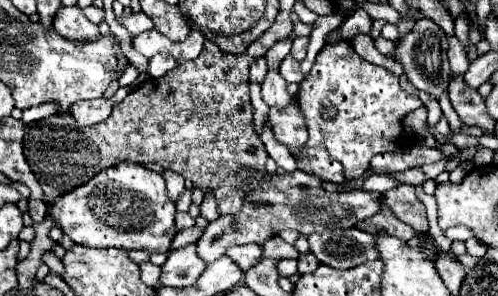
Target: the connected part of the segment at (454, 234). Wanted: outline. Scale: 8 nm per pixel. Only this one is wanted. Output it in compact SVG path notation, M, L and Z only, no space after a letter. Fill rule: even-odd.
M459 225L459 227L451 227L451 229L443 231L443 235L451 241L467 241L469 237L473 237L473 231L469 227Z

